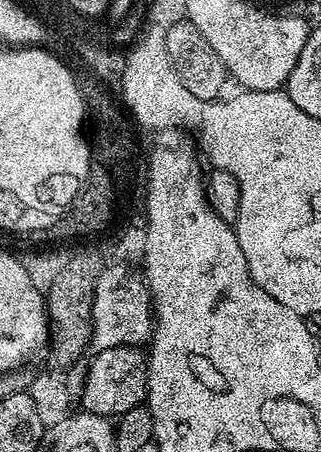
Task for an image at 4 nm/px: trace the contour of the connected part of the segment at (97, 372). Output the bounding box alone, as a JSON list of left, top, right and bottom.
[81,344,149,418]

